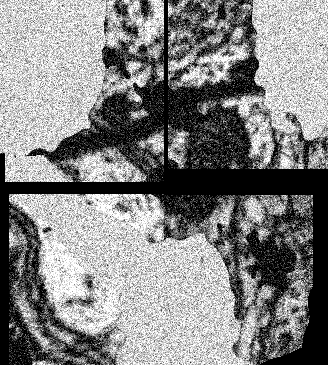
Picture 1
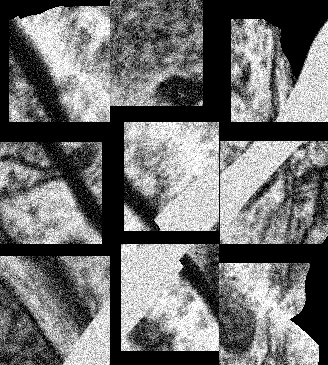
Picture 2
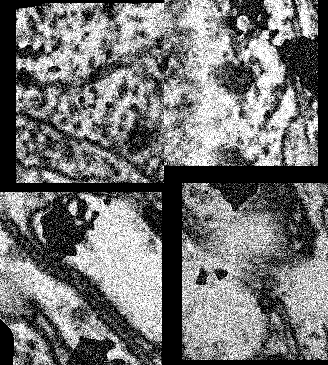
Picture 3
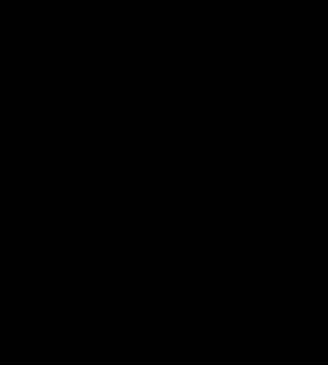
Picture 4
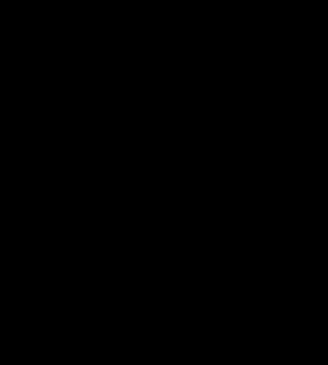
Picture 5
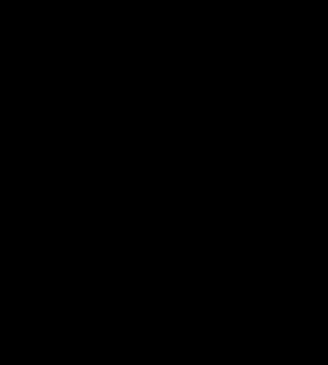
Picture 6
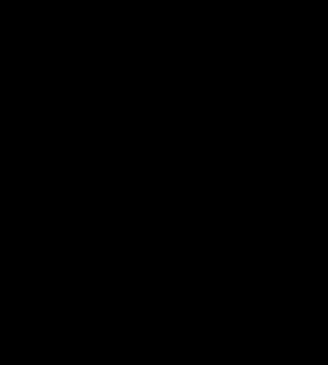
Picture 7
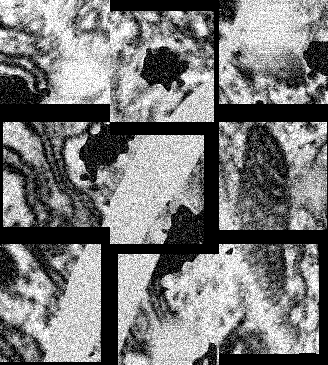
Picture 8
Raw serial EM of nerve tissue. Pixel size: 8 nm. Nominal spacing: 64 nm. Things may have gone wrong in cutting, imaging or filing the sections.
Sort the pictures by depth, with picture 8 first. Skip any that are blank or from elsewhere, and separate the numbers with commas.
8, 3, 2, 1

